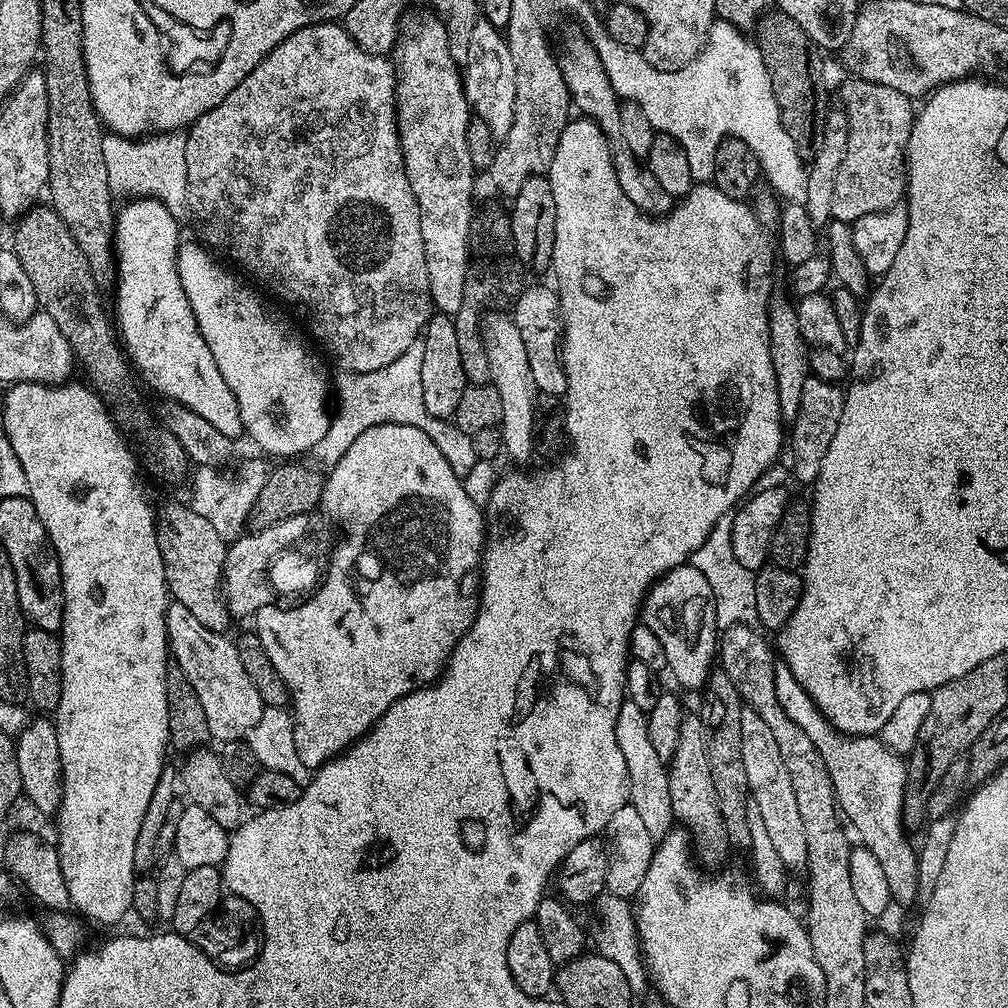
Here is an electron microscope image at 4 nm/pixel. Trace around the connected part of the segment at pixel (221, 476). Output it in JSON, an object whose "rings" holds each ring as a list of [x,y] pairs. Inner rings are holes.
{"rings":[[[244,460],[237,466],[236,472],[224,471],[228,470],[221,470],[219,467],[197,467],[191,473],[193,496],[190,507],[202,514],[202,518],[206,518],[206,522],[210,522],[210,526],[214,526],[214,530],[218,530],[218,534],[223,536],[225,541],[231,542],[245,531],[244,523],[249,523],[258,490],[262,490],[269,469],[264,468],[260,460]]]}

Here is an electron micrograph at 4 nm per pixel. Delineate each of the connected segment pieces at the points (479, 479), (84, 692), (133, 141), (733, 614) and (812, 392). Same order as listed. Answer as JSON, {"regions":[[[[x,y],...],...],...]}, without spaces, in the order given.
{"regions":[[[[418,339],[410,346],[410,350],[406,350],[406,354],[402,354],[402,358],[390,362],[390,366],[382,366],[382,370],[339,373],[340,381],[337,384],[335,381],[334,396],[340,401],[337,404],[335,401],[326,435],[318,441],[318,446],[314,449],[314,457],[316,456],[317,460],[315,463],[325,466],[337,464],[342,454],[350,450],[354,438],[370,430],[370,426],[383,424],[417,426],[430,435],[431,440],[450,462],[454,472],[462,477],[466,494],[470,494],[470,498],[474,498],[476,504],[487,505],[492,487],[497,482],[498,472],[492,469],[493,465],[489,461],[478,460],[470,436],[458,430],[451,421],[434,418],[426,410],[422,395],[422,353],[425,350],[423,339]]],[[[87,383],[72,384],[14,384],[7,389],[4,396],[4,428],[3,435],[8,437],[12,453],[22,466],[22,474],[26,474],[28,499],[34,510],[38,510],[38,518],[42,518],[42,526],[46,530],[48,540],[60,563],[62,574],[62,590],[64,591],[64,621],[59,630],[62,646],[62,698],[54,713],[54,723],[58,734],[58,754],[62,762],[60,771],[60,810],[56,824],[56,840],[54,847],[60,865],[62,878],[66,878],[66,890],[71,907],[80,908],[84,916],[97,920],[100,924],[112,924],[124,915],[129,915],[132,907],[132,887],[138,877],[138,869],[134,862],[134,842],[138,840],[138,829],[142,826],[142,817],[146,814],[146,806],[150,804],[150,794],[158,784],[158,778],[166,770],[164,755],[170,752],[168,743],[168,715],[166,714],[166,682],[170,667],[168,651],[168,635],[164,616],[168,612],[170,597],[168,583],[164,573],[162,552],[158,550],[156,537],[157,509],[152,509],[148,496],[140,486],[140,476],[136,473],[138,460],[124,444],[104,444],[104,424],[96,420],[96,400],[98,396]]],[[[183,131],[161,132],[143,138],[105,134],[102,138],[102,158],[106,158],[106,174],[113,193],[125,192],[128,198],[157,200],[173,214],[187,209],[186,135]]],[[[731,515],[718,520],[702,546],[692,555],[690,563],[706,578],[706,582],[710,583],[715,600],[716,624],[719,629],[723,630],[738,624],[752,627],[759,625],[754,591],[755,573],[746,570],[734,555]]],[[[813,374],[805,382],[797,416],[790,422],[790,467],[795,483],[805,486],[815,484],[818,470],[822,466],[822,458],[826,458],[826,446],[830,446],[830,438],[834,438],[834,430],[838,430],[838,422],[842,418],[844,393],[845,389],[839,383],[823,380]]]]}

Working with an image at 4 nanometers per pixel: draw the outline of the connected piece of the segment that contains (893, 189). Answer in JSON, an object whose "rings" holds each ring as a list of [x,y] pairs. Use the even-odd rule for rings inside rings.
{"rings":[[[869,80],[853,81],[844,88],[848,149],[838,170],[838,180],[834,182],[832,203],[832,220],[850,225],[858,218],[866,218],[866,214],[890,210],[905,199],[908,143],[914,119],[914,104],[906,94]]]}

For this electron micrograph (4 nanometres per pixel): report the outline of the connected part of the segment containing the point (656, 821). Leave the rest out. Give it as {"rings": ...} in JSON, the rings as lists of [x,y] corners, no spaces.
{"rings":[[[625,699],[615,719],[615,733],[618,746],[621,747],[622,758],[626,761],[629,804],[641,815],[646,830],[654,840],[663,839],[665,833],[671,831],[675,816],[670,804],[670,784],[667,763],[660,759],[655,747],[651,745],[648,715],[639,709],[634,702]]]}

